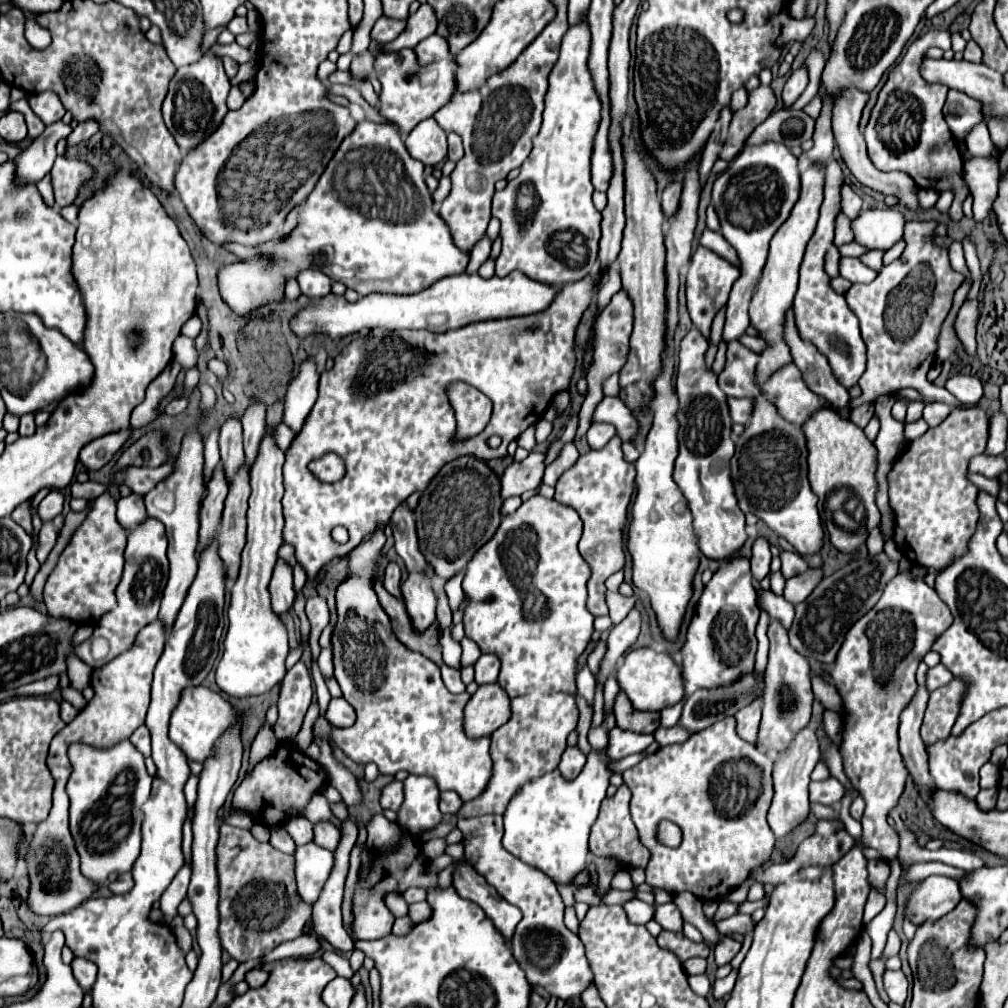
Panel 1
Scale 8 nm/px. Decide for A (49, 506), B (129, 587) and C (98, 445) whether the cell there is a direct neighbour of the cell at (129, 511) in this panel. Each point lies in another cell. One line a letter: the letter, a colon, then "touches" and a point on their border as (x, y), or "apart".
A: apart
B: touches (139, 525)
C: apart

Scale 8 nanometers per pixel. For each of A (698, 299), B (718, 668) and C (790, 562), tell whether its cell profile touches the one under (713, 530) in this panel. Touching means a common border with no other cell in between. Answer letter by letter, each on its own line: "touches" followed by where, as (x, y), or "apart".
A: touches (700, 333)
B: touches (730, 556)
C: apart

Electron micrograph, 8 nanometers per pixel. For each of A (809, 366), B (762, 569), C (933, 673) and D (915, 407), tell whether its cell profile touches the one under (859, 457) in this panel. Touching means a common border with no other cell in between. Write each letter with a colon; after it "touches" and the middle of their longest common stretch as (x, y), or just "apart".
A: touches (833, 406)
B: apart
C: apart
D: apart

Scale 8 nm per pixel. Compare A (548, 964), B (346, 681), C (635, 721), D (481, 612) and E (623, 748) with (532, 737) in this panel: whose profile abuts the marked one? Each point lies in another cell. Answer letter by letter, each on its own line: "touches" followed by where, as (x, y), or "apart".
A: touches (480, 815)
B: touches (490, 772)
C: apart
D: touches (555, 692)
E: apart

